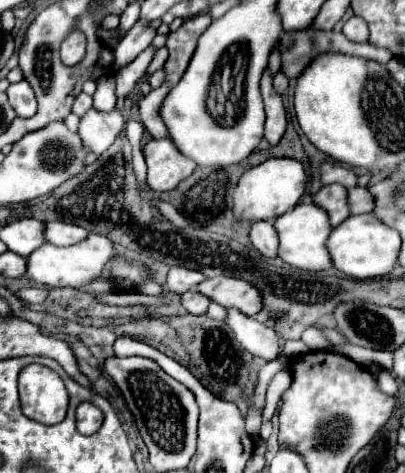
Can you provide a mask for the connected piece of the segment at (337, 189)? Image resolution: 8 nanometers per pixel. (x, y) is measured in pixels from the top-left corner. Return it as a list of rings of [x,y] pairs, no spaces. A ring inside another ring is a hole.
[[[331,184],[331,186],[323,186],[313,200],[323,206],[323,210],[329,212],[331,218],[331,226],[339,226],[343,220],[349,218],[349,202],[347,202],[347,188],[343,188],[341,184]]]

